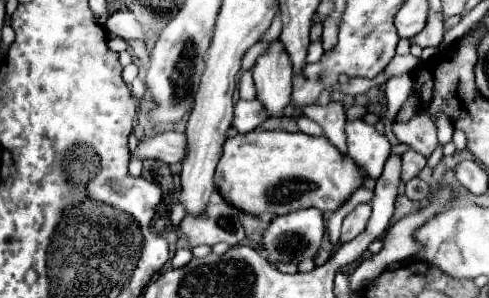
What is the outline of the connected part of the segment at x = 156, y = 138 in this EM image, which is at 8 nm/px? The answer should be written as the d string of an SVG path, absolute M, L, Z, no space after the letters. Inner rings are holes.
M173 130L153 132L139 140L133 156L137 160L161 160L165 164L181 162L185 156L185 136Z

